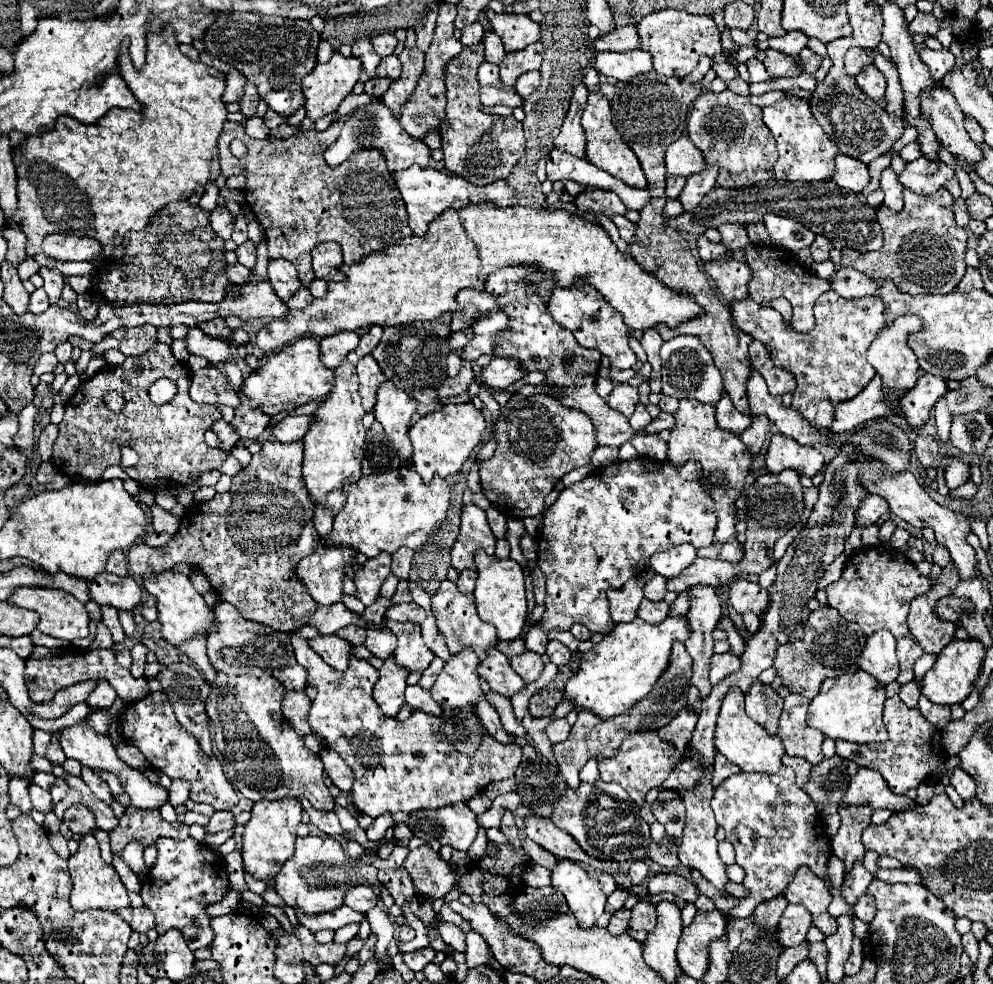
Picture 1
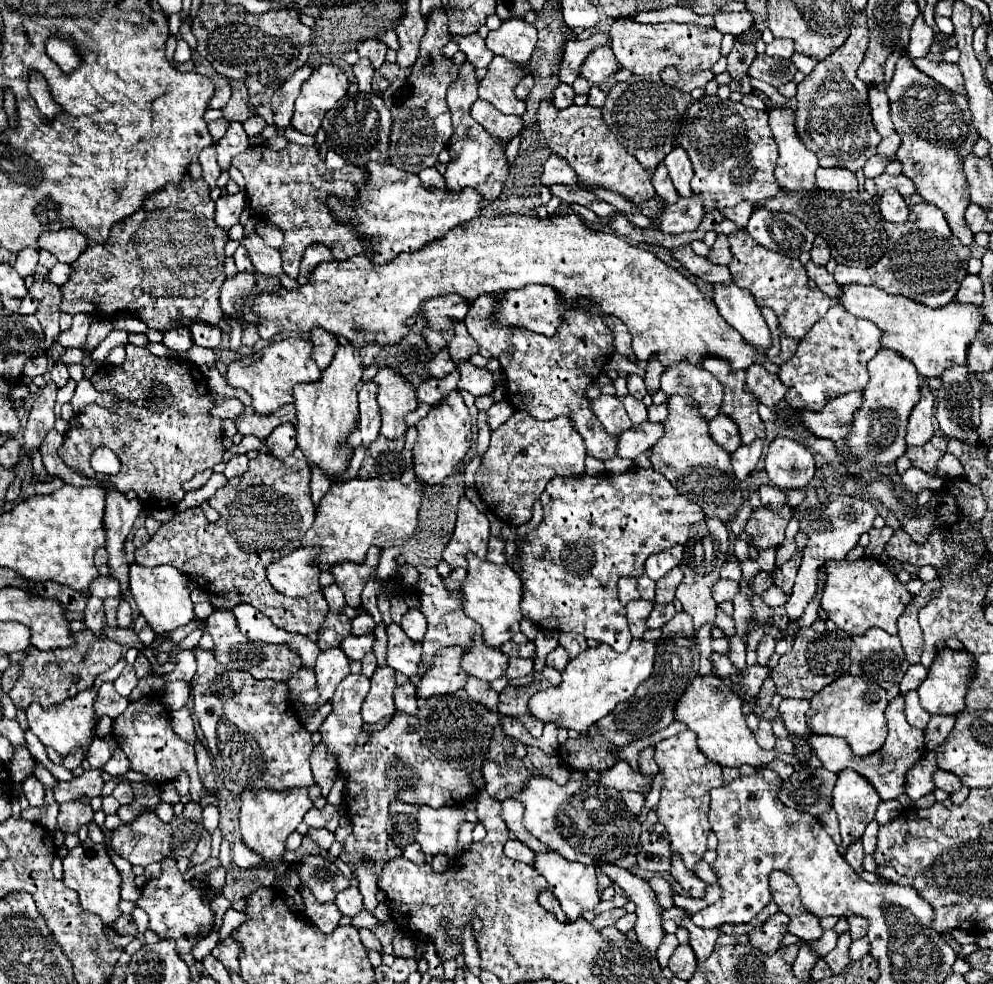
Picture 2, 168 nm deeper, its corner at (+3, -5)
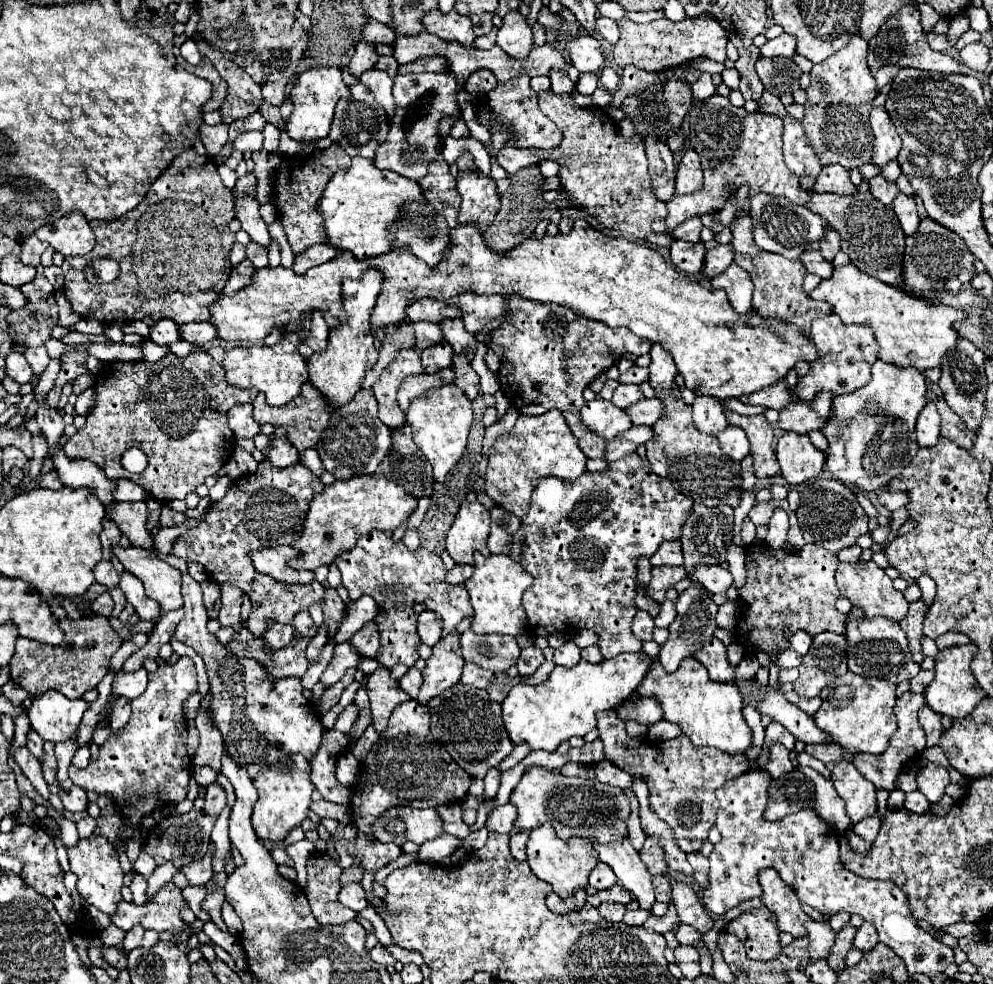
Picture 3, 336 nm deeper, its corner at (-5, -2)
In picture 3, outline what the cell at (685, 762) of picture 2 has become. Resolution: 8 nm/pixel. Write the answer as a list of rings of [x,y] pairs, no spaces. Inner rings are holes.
[[[607,710],[607,712],[599,712],[597,714],[597,730],[599,730],[599,738],[603,740],[607,760],[613,762],[615,766],[627,770],[629,774],[641,776],[647,782],[651,810],[657,814],[657,818],[661,818],[663,822],[667,822],[673,828],[673,834],[675,834],[677,844],[681,846],[681,850],[687,852],[687,854],[699,852],[699,848],[707,840],[709,830],[715,826],[715,816],[717,816],[717,810],[719,810],[719,800],[715,798],[715,790],[719,786],[723,786],[727,780],[747,772],[747,768],[749,768],[747,756],[745,754],[719,754],[719,750],[693,746],[691,740],[685,734],[681,734],[681,736],[677,736],[673,740],[657,742],[657,744],[637,742],[637,740],[627,736],[625,722],[617,718],[615,710]]]

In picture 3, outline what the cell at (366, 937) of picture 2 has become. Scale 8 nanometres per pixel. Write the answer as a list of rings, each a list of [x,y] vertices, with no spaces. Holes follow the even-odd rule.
[[[377,944],[375,948],[371,948],[371,960],[377,962],[377,964],[383,964],[383,966],[393,966],[395,964],[393,954],[383,944]]]

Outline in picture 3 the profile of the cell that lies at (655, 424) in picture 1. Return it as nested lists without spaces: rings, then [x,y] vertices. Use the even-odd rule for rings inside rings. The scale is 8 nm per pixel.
[[[633,426],[631,430],[619,434],[617,438],[607,440],[605,460],[615,462],[615,460],[619,460],[619,458],[623,458],[623,456],[635,452],[637,446],[649,442],[653,436],[655,436],[655,432],[653,432],[651,426]]]

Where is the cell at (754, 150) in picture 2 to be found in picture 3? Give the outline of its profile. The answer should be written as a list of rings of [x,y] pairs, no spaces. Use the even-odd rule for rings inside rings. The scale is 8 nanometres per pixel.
[[[713,94],[707,100],[693,100],[689,112],[689,146],[701,156],[705,180],[701,190],[689,196],[675,194],[675,198],[667,204],[667,234],[673,234],[673,228],[691,216],[703,216],[721,210],[725,206],[725,200],[731,196],[727,184],[731,184],[733,188],[749,186],[751,196],[767,192],[793,204],[805,204],[809,192],[799,186],[799,178],[795,178],[795,174],[791,174],[783,162],[781,130],[783,120],[779,116],[759,110],[747,112],[743,106],[733,106],[729,98],[723,98],[719,94]]]

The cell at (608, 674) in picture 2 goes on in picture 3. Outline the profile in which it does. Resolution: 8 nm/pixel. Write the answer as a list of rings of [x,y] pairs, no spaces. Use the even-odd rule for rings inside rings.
[[[641,650],[635,654],[619,654],[617,658],[601,660],[597,664],[581,660],[573,668],[555,666],[543,684],[513,686],[503,700],[503,720],[511,742],[519,744],[525,740],[533,750],[553,752],[571,736],[585,736],[597,726],[597,712],[613,710],[635,694],[637,686],[651,670],[651,664],[653,658]]]

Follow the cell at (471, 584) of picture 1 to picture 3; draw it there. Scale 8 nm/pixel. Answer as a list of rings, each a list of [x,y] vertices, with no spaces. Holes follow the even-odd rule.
[[[457,564],[451,572],[447,572],[447,582],[449,584],[465,584],[465,580],[473,574],[473,566],[469,564]]]

